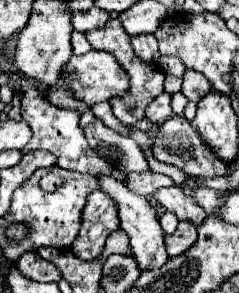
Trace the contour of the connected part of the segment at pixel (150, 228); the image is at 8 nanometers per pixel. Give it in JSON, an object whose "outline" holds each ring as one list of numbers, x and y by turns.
{"outline":[[97,176,99,180,99,188,109,194,111,200,115,200,117,204,117,212,119,212,119,220,121,220,121,228,129,234,131,238,131,252,139,264,141,270,149,270,149,268,161,268,165,264,165,260,169,258,167,252,165,252,165,244,163,244,163,238,165,238,165,232,159,224,159,218,157,218,157,212,155,212,155,206,153,206,153,200,151,198,145,198,145,196,139,196,131,190,127,190,123,186,121,180,113,180,113,176]]}

